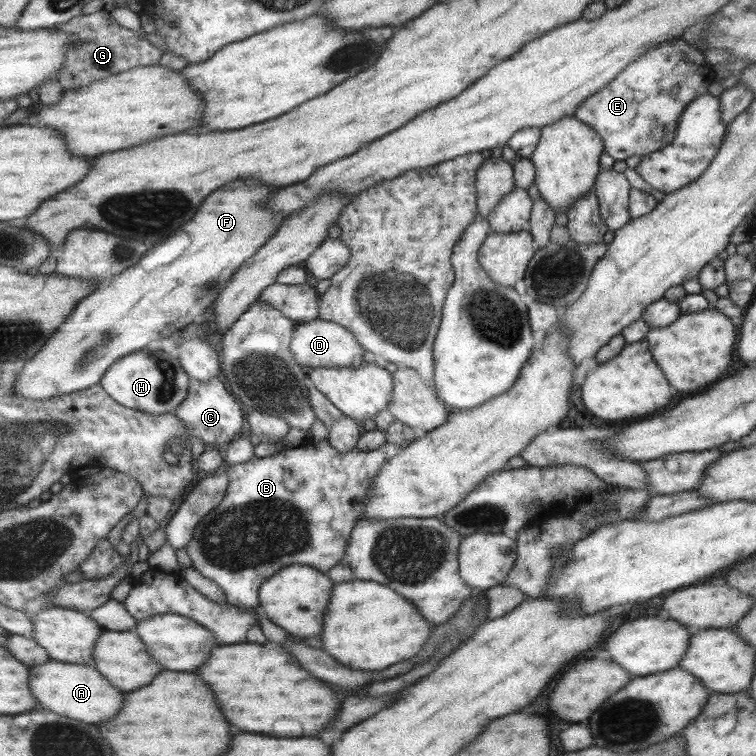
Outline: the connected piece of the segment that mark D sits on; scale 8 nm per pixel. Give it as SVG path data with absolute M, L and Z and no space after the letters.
M317 319L310 323L301 322L296 329L292 342L292 351L296 360L313 370L320 367L360 367L364 360L364 346L359 342L355 332L336 321Z

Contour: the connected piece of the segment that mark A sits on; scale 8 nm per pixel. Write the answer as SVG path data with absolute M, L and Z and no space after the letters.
M52 659L49 663L34 665L32 692L38 698L40 709L48 708L56 714L84 720L88 724L112 720L124 708L124 692L92 664L72 664Z

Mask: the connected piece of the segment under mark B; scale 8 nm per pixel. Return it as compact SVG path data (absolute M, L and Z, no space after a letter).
M330 439L311 442L306 442L302 446L284 449L280 453L274 456L268 456L266 458L254 457L250 462L239 464L236 466L227 466L228 473L230 473L230 488L228 488L228 496L226 500L216 510L212 511L196 529L196 536L192 543L188 545L188 550L192 556L194 567L196 567L204 575L212 578L225 588L230 603L239 607L262 608L261 590L268 579L271 579L276 572L284 570L284 567L293 564L307 564L314 568L320 569L322 572L329 573L334 567L338 566L342 560L346 559L348 554L348 543L352 538L356 525L362 520L362 513L364 513L364 507L368 503L368 497L372 495L372 485L376 481L376 477L380 475L384 466L404 452L405 446L400 444L386 443L382 448L371 451L363 451L359 448L350 452L340 452L340 449L336 448Z

